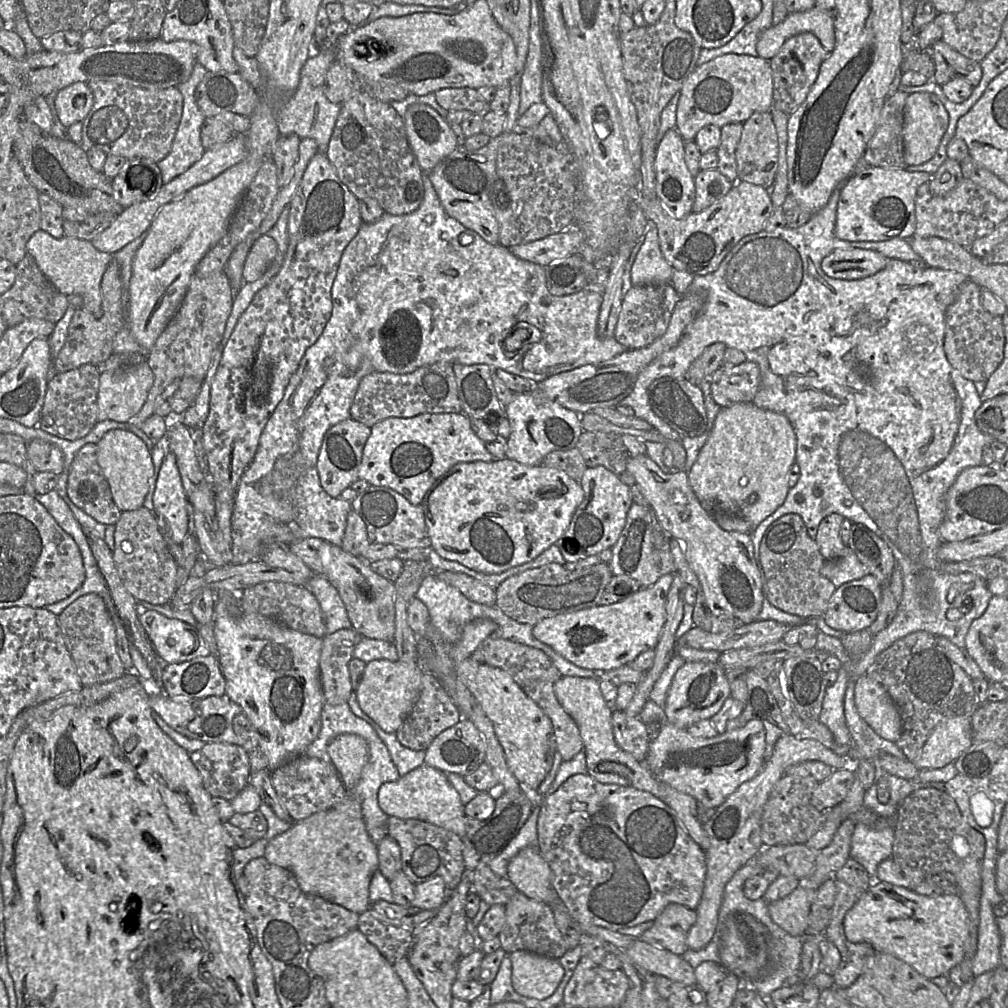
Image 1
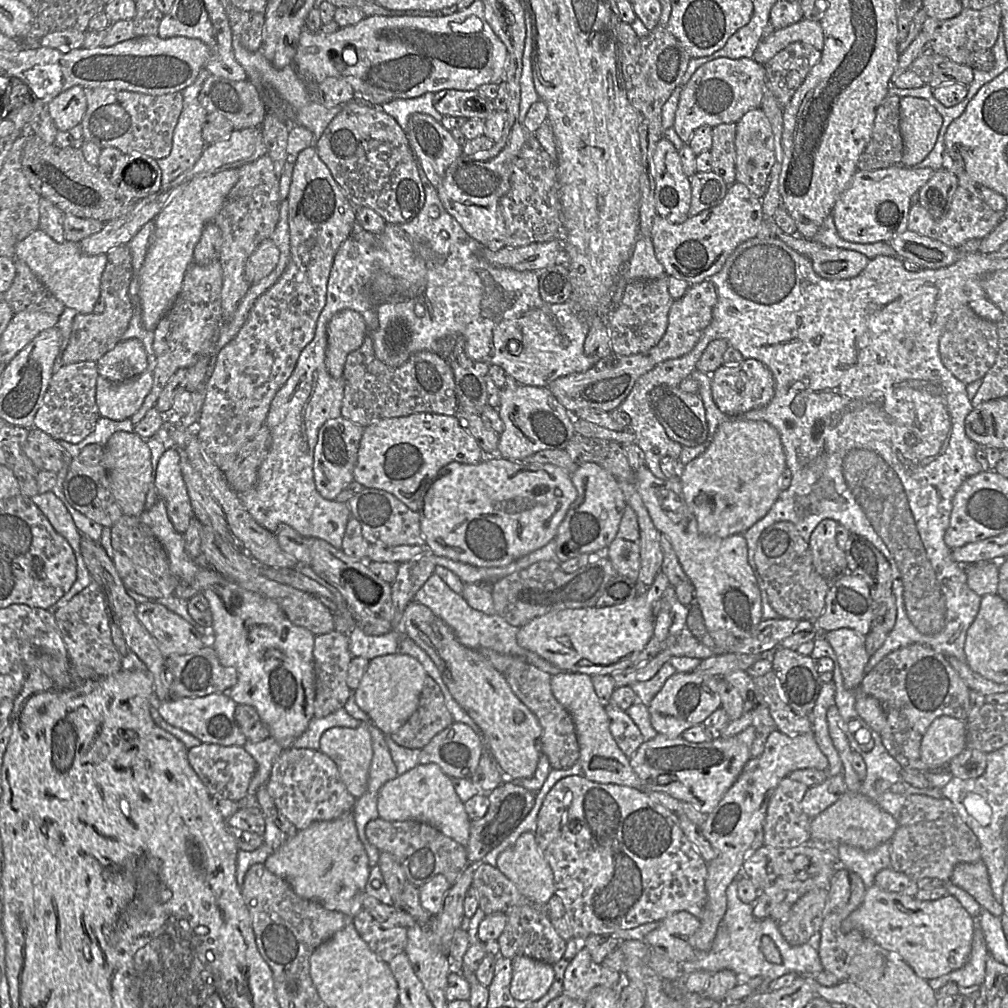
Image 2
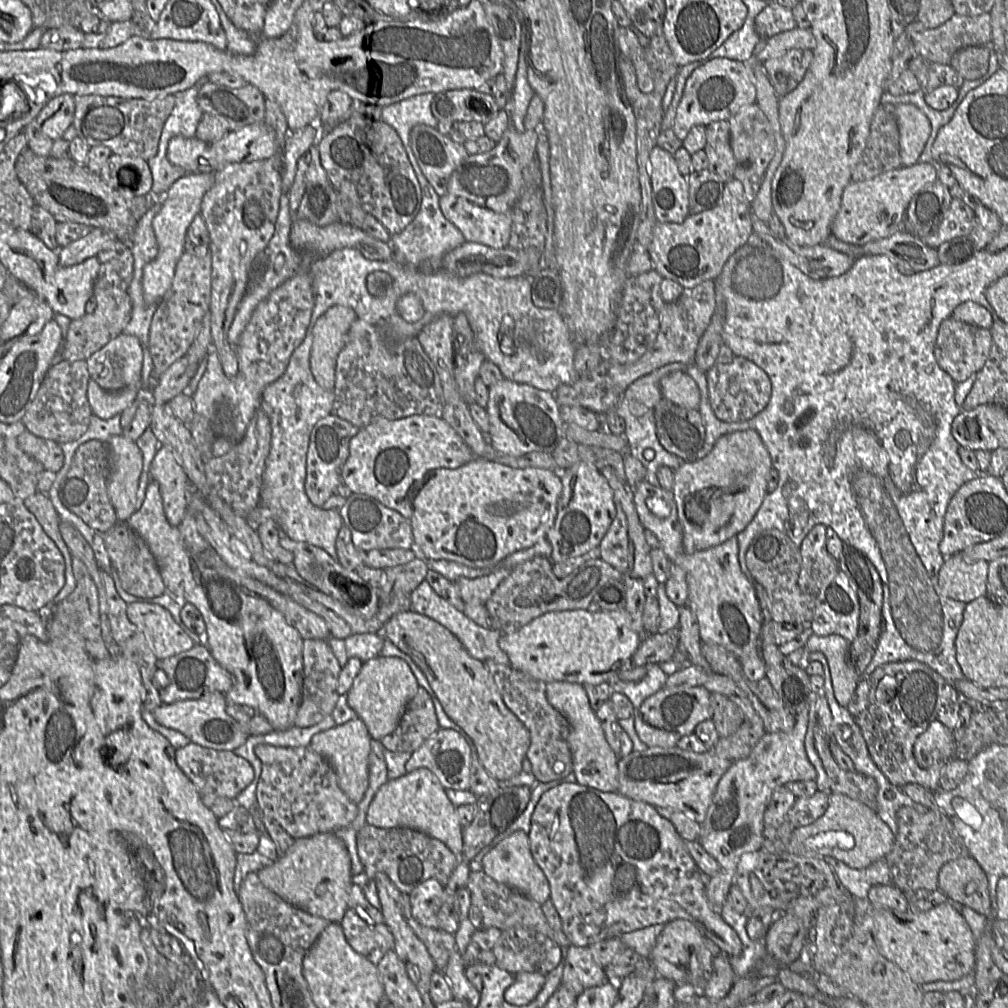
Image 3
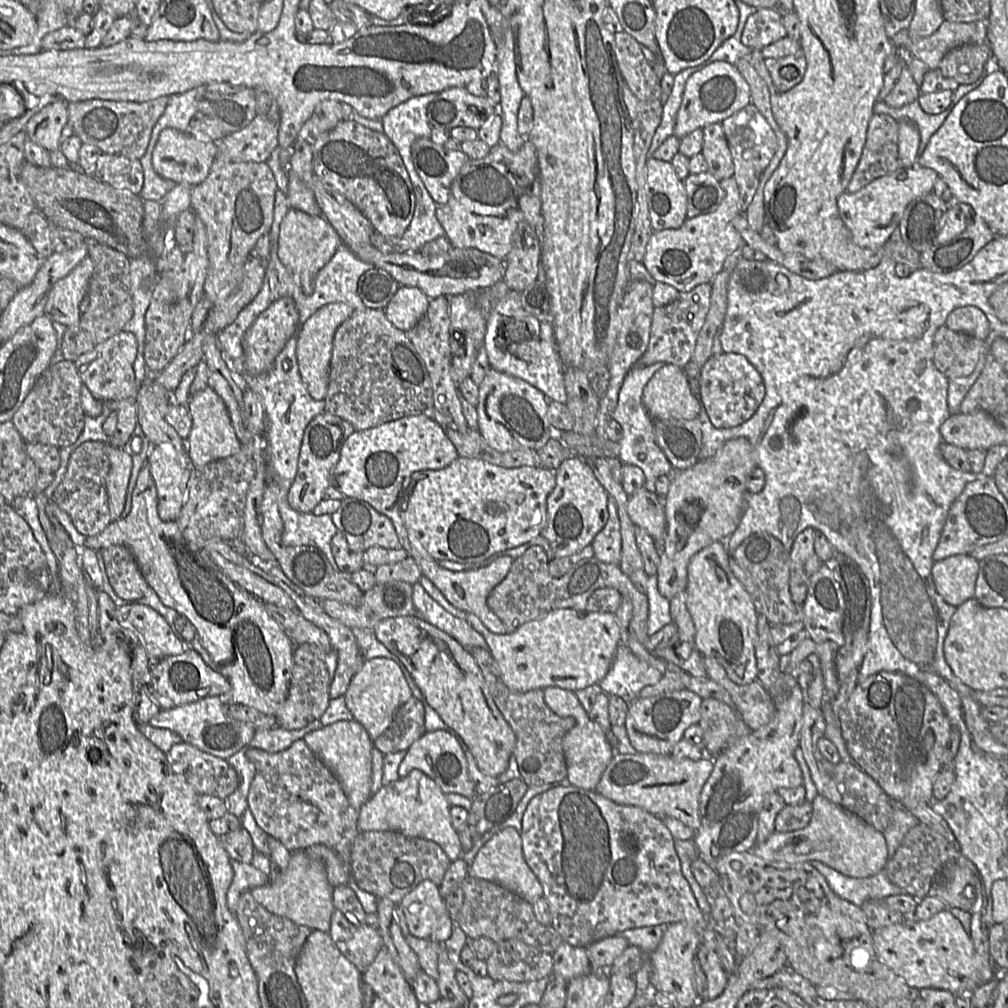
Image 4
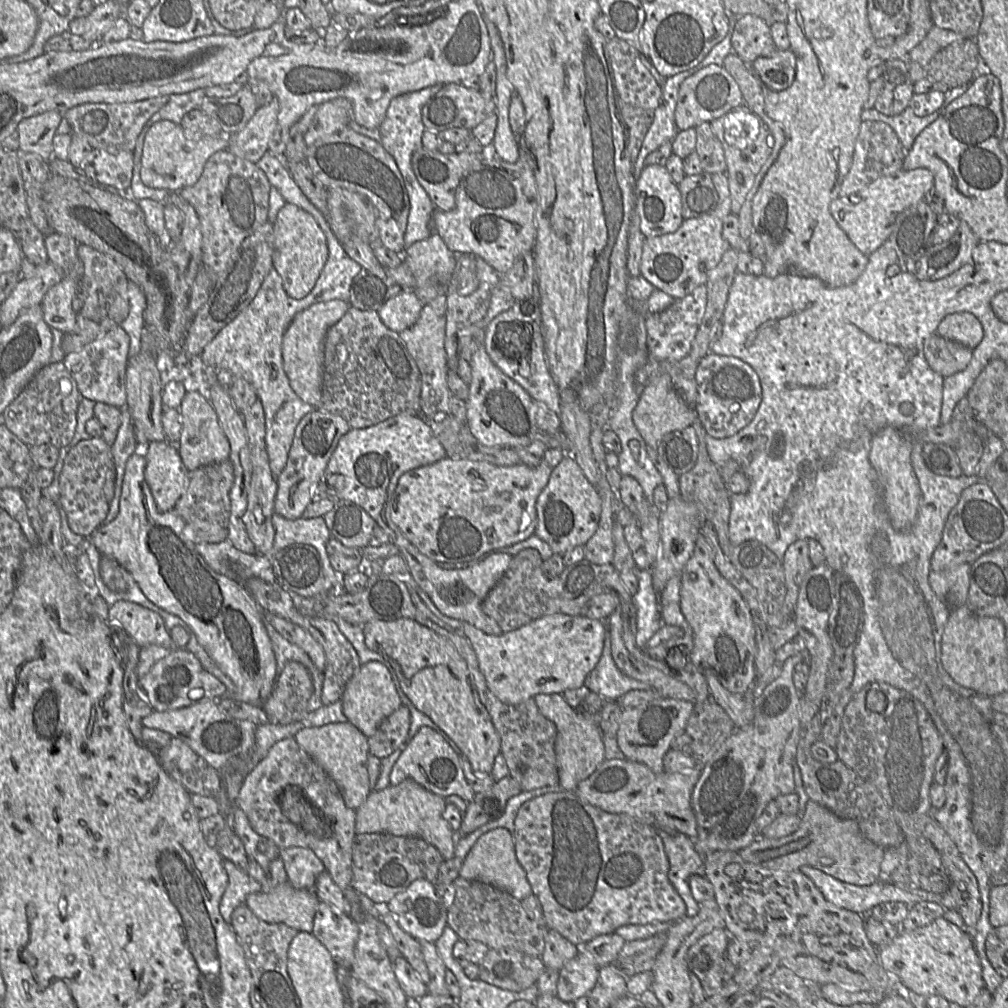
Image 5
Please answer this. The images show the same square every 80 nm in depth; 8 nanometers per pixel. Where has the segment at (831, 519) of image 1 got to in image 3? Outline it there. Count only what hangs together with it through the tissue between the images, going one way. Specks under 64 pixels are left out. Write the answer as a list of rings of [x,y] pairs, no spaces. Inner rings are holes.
[[[816,524],[800,544],[801,569],[798,586],[803,593],[818,593],[821,586],[838,571],[837,560],[826,548],[828,527]]]

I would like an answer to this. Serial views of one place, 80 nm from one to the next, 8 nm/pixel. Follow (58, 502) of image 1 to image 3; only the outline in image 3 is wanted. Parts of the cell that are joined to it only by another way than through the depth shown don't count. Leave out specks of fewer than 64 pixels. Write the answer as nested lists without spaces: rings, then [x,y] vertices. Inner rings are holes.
[[[36,492],[23,500],[26,508],[36,517],[45,533],[61,551],[65,564],[72,564],[71,554],[60,533],[61,519],[47,493]]]

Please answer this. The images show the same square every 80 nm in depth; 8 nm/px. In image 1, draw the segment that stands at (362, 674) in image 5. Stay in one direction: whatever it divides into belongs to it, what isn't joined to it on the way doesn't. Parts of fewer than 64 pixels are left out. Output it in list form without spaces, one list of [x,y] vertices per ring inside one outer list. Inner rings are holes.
[[[373,660],[366,664],[355,691],[357,703],[383,731],[396,733],[418,699],[423,673],[419,662]]]

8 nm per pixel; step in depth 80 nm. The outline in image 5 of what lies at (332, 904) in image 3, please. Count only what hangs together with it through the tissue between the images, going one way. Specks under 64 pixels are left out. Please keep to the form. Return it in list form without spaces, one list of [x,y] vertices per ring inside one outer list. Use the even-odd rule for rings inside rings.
[[[288,881],[268,892],[250,894],[246,899],[247,906],[261,920],[284,923],[299,932],[312,932],[320,903],[313,890],[294,888]]]

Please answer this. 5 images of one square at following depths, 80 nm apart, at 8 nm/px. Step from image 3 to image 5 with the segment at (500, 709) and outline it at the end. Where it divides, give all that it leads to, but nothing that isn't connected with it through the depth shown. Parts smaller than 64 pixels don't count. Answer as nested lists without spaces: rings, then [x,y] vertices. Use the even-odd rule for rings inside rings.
[[[408,618],[371,621],[362,629],[367,648],[383,657],[402,704],[413,706],[436,724],[438,732],[457,754],[467,782],[471,779],[471,769],[476,774],[491,775],[495,758],[501,751],[500,736],[470,681],[465,660],[453,644]]]

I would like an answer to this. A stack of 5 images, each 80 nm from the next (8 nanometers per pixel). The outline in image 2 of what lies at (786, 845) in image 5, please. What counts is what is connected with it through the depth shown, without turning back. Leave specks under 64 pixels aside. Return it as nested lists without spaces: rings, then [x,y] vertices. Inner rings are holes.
[[[846,791],[835,803],[811,819],[809,841],[847,844],[862,850],[872,850],[890,841],[896,828],[896,818],[882,811],[870,798],[860,792]]]

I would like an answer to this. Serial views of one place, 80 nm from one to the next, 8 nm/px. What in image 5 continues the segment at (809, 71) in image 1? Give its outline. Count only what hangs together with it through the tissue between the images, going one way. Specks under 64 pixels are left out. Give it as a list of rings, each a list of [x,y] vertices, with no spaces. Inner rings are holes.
[[[776,50],[770,56],[761,56],[751,64],[759,80],[775,92],[790,87],[796,75],[796,56],[789,50]]]

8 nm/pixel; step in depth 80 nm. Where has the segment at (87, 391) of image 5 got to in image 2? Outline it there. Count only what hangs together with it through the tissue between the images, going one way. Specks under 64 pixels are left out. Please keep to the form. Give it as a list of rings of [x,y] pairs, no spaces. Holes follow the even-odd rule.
[[[136,338],[119,341],[96,362],[99,376],[112,381],[123,382],[143,373],[147,356],[142,342]]]

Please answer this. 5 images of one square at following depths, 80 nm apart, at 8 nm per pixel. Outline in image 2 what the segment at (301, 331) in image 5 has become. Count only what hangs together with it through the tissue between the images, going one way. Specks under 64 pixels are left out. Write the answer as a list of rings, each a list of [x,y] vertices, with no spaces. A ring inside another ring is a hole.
[[[350,309],[340,310],[326,326],[325,364],[333,378],[342,378],[348,354],[361,346],[368,333],[362,316]]]

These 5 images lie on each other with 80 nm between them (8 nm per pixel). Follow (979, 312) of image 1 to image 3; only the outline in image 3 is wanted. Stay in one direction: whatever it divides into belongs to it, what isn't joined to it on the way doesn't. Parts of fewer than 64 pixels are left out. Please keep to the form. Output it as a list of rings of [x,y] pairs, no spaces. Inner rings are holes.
[[[946,318],[939,326],[934,345],[934,356],[939,366],[956,382],[964,382],[978,374],[985,365],[991,350],[991,329],[977,327],[954,319]]]

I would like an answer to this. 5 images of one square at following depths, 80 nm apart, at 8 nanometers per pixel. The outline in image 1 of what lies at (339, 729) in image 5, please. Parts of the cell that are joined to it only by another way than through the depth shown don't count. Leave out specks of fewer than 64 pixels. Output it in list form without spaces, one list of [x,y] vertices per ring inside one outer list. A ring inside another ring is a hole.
[[[344,733],[337,735],[328,743],[327,752],[343,785],[350,792],[368,761],[367,742],[356,734]]]

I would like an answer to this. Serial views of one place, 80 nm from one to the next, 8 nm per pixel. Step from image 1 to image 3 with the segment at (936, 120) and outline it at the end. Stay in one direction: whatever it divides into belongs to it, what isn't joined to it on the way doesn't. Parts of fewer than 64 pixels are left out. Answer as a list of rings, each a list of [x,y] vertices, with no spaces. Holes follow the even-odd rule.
[[[898,104],[895,117],[899,129],[900,158],[902,166],[918,162],[931,135],[927,116],[913,104]]]

